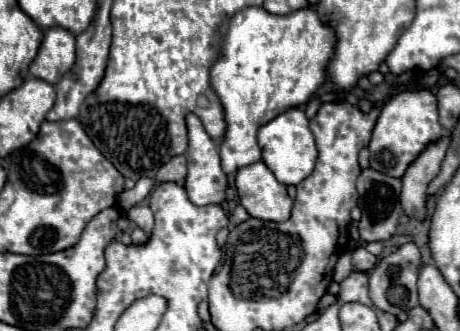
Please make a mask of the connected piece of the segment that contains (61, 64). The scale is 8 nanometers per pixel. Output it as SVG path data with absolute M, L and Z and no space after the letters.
M52 27L46 31L40 51L36 59L30 63L30 73L38 79L56 85L60 77L72 67L74 59L76 51L74 51L72 31L62 27Z

